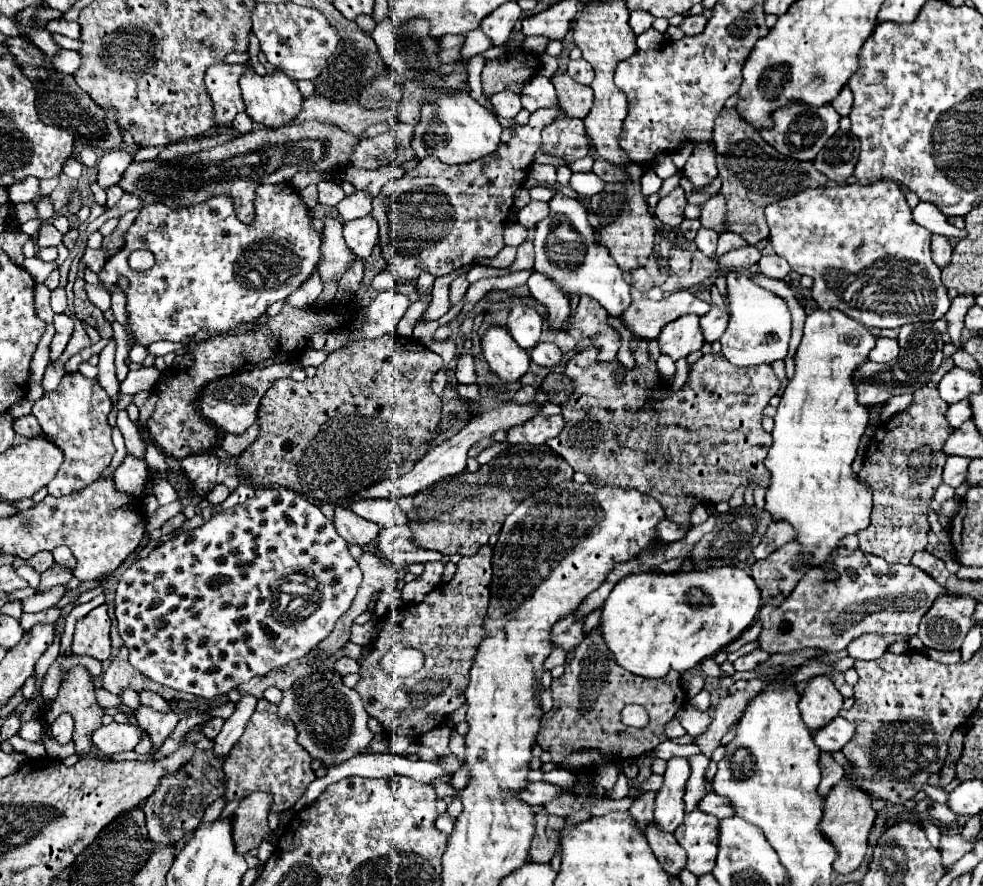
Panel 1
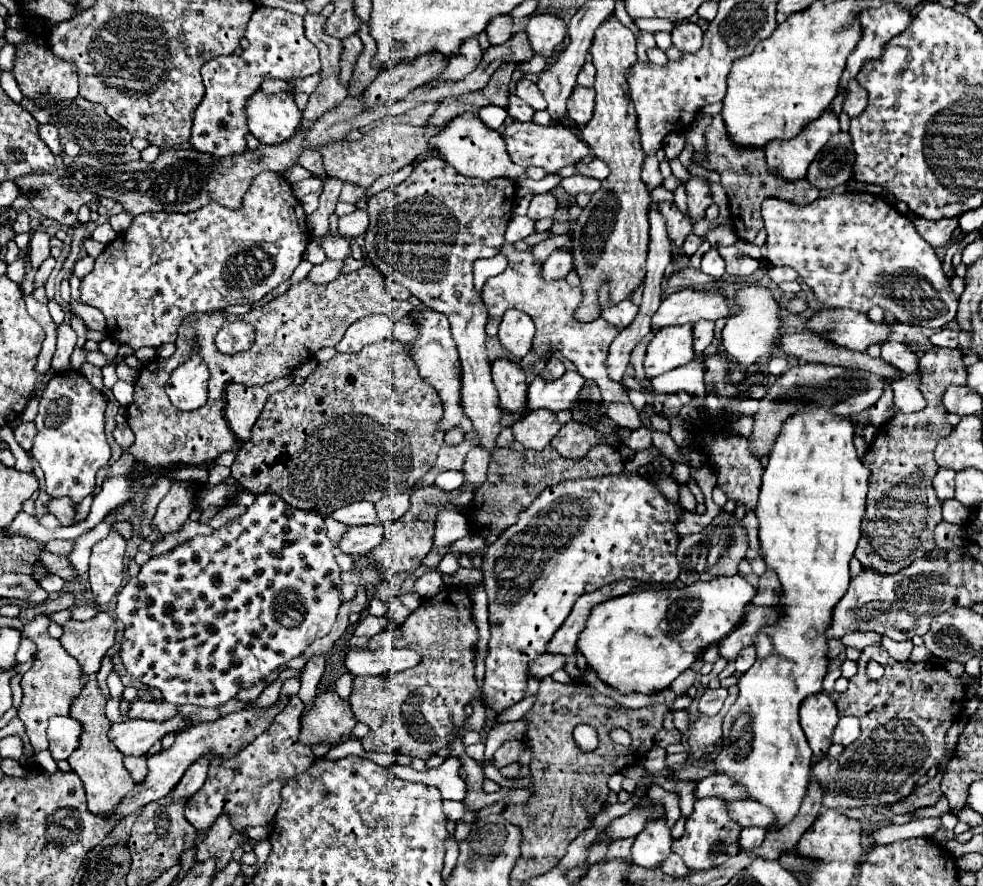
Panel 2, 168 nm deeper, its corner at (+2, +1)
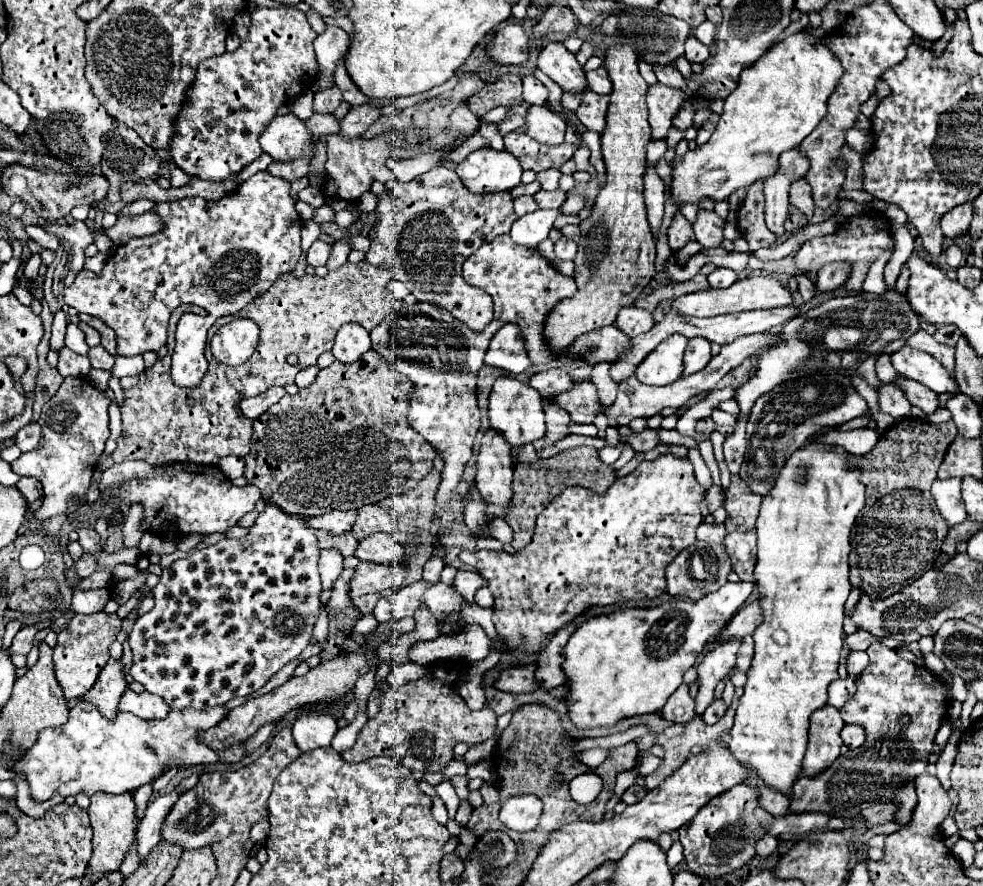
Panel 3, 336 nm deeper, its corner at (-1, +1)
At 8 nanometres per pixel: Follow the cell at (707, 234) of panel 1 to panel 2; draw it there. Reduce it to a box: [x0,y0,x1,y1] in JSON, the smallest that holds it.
[702,247,726,281]

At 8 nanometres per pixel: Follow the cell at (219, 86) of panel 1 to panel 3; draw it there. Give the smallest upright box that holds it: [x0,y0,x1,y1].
[171,7,319,181]

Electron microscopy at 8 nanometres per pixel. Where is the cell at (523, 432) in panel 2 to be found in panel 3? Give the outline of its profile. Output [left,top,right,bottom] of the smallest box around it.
[533,403,571,449]

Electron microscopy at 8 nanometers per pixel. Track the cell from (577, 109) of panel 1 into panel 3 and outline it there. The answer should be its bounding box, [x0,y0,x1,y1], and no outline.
[575,91,609,133]

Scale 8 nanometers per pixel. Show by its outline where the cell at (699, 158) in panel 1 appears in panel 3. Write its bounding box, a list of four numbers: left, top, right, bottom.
[693,209,723,249]

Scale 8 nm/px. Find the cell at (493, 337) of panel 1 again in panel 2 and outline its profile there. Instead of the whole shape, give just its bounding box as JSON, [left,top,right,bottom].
[492,359,526,413]

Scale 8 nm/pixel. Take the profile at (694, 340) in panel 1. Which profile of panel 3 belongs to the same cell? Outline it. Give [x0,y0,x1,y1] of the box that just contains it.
[637,335,687,385]

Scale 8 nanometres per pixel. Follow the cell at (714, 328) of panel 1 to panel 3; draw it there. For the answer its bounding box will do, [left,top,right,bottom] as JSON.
[683,339,711,375]

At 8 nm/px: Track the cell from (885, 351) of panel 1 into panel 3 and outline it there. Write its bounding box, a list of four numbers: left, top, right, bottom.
[891,345,955,393]

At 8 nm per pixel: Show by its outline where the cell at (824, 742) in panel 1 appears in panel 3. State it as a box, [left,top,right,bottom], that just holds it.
[841,725,865,749]

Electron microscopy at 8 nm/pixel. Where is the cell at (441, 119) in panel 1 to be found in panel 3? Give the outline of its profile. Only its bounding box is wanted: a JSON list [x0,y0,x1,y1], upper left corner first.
[455,147,521,193]

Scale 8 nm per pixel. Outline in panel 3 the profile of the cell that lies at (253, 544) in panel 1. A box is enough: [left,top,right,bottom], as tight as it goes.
[129,503,323,711]

